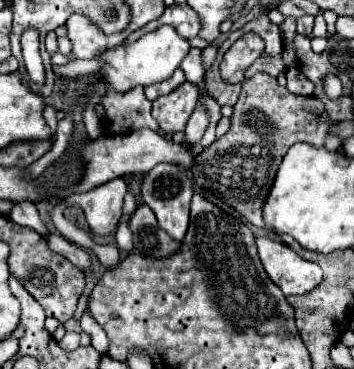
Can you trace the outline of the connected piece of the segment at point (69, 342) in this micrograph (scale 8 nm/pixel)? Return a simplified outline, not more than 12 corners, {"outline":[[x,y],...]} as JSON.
{"outline":[[66,332],[58,344],[62,350],[80,346],[78,332]]}

